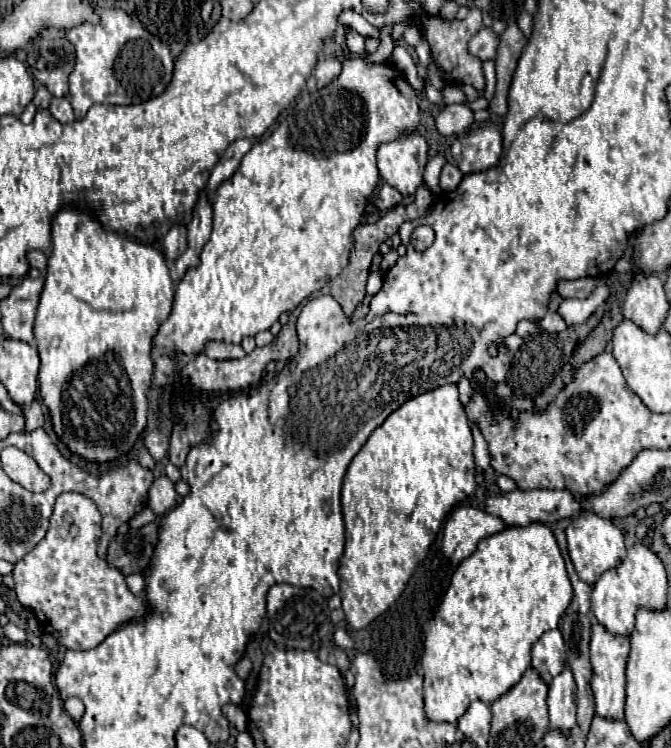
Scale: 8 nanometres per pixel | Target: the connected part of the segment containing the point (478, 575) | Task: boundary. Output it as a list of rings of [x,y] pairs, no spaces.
[[[546,524],[508,526],[478,542],[478,548],[454,572],[438,612],[428,622],[422,668],[426,716],[434,722],[456,722],[472,700],[486,704],[506,694],[530,666],[530,648],[546,632],[558,628],[572,600],[572,586],[556,538]]]

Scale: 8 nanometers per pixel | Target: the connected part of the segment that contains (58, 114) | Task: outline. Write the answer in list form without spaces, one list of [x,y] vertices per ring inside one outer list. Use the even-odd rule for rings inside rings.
[[[52,98],[48,110],[60,124],[70,124],[70,122],[76,120],[74,112],[72,112],[72,106],[70,106],[70,102],[66,98]]]

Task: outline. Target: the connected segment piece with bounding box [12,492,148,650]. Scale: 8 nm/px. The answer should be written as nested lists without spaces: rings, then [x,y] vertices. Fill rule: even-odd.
[[[76,492],[60,494],[44,540],[28,556],[20,558],[12,572],[18,602],[34,614],[42,612],[54,628],[58,642],[70,650],[96,648],[120,624],[142,620],[148,612],[146,600],[128,590],[124,574],[110,568],[96,554],[100,534],[100,512],[96,504]]]

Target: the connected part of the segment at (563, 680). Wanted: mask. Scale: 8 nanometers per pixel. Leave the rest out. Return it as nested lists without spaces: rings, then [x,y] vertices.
[[[568,666],[552,678],[548,686],[548,710],[550,726],[570,730],[576,722],[576,682]]]

